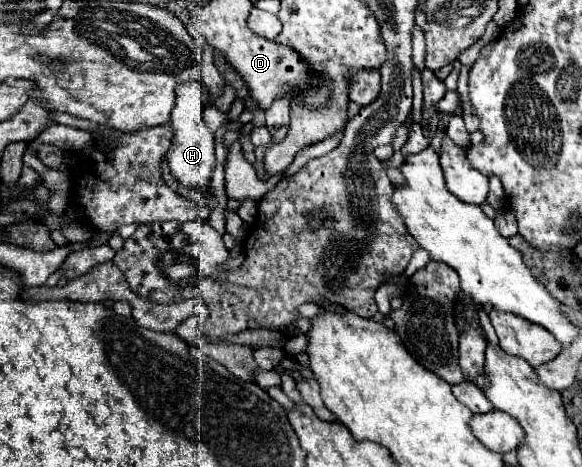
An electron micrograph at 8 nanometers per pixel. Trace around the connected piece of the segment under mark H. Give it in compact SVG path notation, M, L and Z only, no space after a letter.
M182 83L176 91L176 105L172 111L172 127L174 127L174 139L166 153L170 175L176 183L200 191L208 191L208 183L212 179L212 171L216 167L214 157L214 135L202 121L204 113L204 97L200 91L200 83Z

